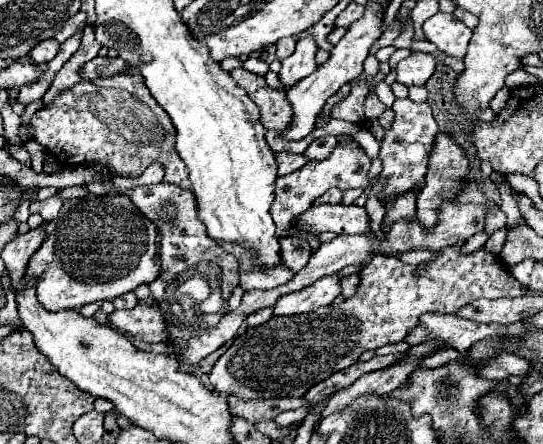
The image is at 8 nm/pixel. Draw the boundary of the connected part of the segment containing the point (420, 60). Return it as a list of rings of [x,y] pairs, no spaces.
[[[413,53],[407,59],[399,61],[397,65],[397,79],[399,83],[413,87],[413,85],[425,85],[427,79],[435,71],[435,57],[427,53]]]

